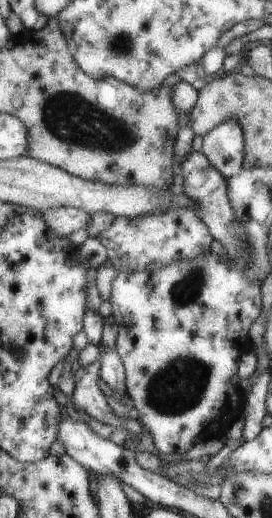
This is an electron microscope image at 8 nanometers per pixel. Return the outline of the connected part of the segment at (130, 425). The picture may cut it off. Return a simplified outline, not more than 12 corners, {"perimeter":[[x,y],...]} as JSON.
{"perimeter":[[98,360],[74,374],[72,403],[92,419],[129,431],[145,431],[136,419],[117,417],[99,389]]}

